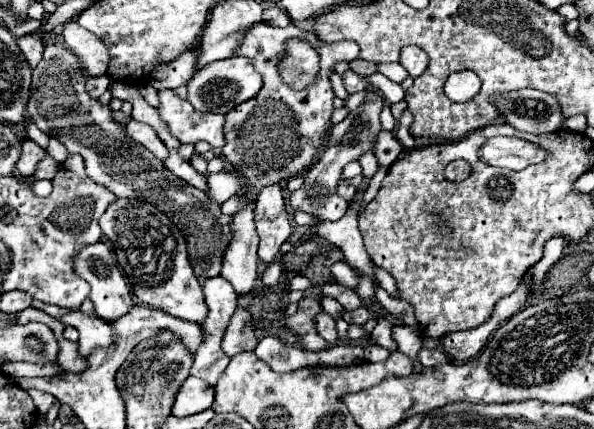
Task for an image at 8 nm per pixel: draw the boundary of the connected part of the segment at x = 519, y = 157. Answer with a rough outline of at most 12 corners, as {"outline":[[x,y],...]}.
{"outline":[[489,138],[479,160],[523,170],[547,152],[521,138]]}

